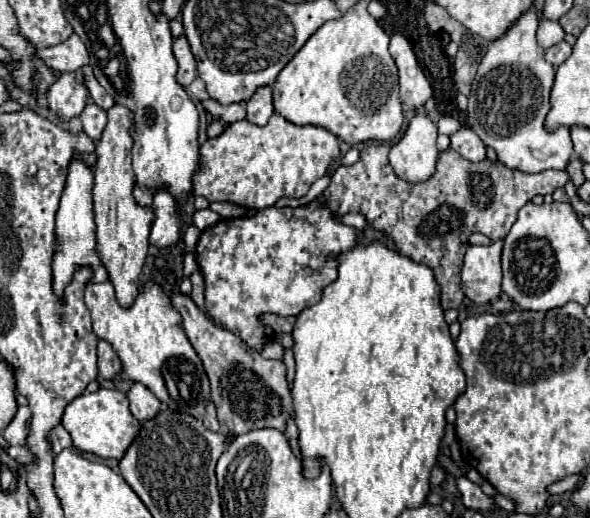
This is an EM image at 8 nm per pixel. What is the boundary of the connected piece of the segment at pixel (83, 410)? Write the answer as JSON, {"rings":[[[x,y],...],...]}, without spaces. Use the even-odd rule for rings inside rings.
{"rings":[[[101,388],[97,392],[85,392],[79,398],[75,398],[63,414],[63,422],[65,430],[71,434],[73,438],[73,446],[81,452],[91,452],[97,454],[101,458],[115,458],[121,460],[125,450],[129,448],[129,444],[133,442],[133,438],[139,432],[139,420],[133,418],[133,414],[129,412],[129,402],[127,396],[119,390],[107,390]]]}

